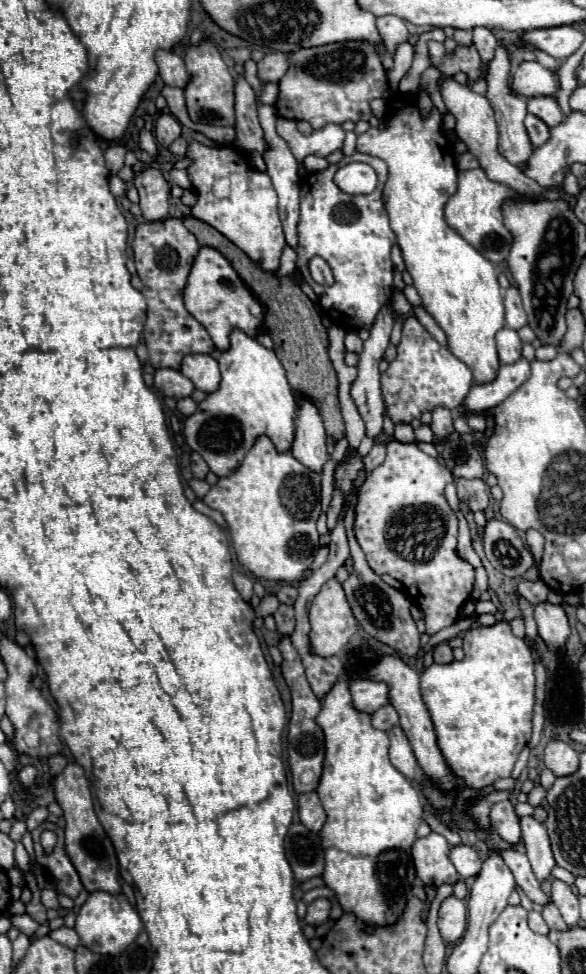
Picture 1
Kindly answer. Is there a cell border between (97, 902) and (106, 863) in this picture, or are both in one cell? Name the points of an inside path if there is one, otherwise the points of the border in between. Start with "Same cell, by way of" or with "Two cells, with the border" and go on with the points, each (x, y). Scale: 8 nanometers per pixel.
Two cells, with the border (90, 894), (95, 893), (96, 891), (105, 891), (106, 893), (111, 893), (112, 895), (122, 894)

